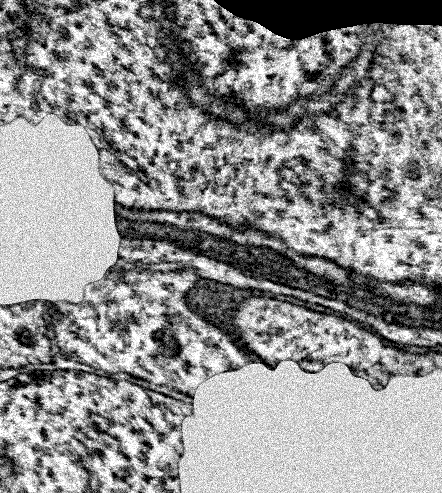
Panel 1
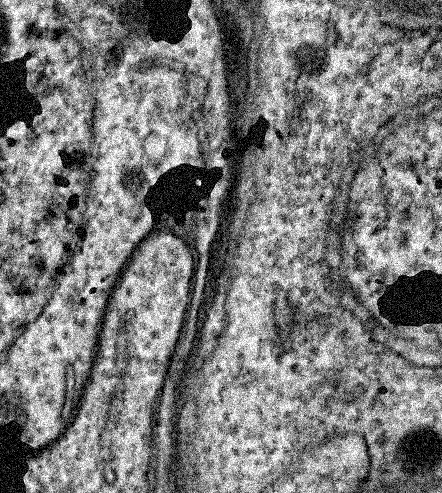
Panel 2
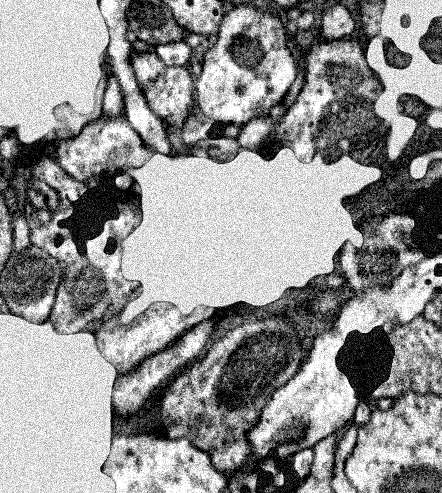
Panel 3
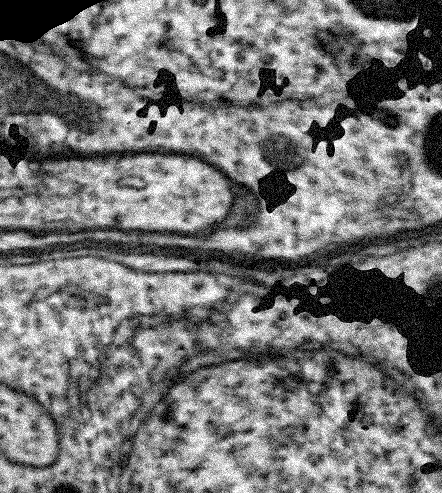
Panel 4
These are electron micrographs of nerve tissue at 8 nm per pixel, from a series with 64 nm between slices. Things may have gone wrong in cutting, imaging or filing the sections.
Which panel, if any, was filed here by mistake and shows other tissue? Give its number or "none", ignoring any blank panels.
3

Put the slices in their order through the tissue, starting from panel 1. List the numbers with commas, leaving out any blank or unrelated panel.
1, 2, 4

